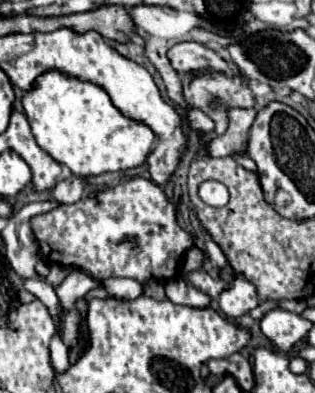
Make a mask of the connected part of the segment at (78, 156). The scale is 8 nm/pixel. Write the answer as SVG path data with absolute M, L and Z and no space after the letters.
M58 69L44 71L34 81L32 89L24 93L22 105L28 117L28 123L32 127L32 133L36 137L36 143L46 153L50 153L58 163L70 167L70 171L78 177L92 177L104 171L120 171L120 169L138 167L146 161L146 155L150 153L154 145L154 131L142 121L130 119L118 107L114 107L108 93L100 85L90 83L90 81L80 81L78 77L70 77Z

